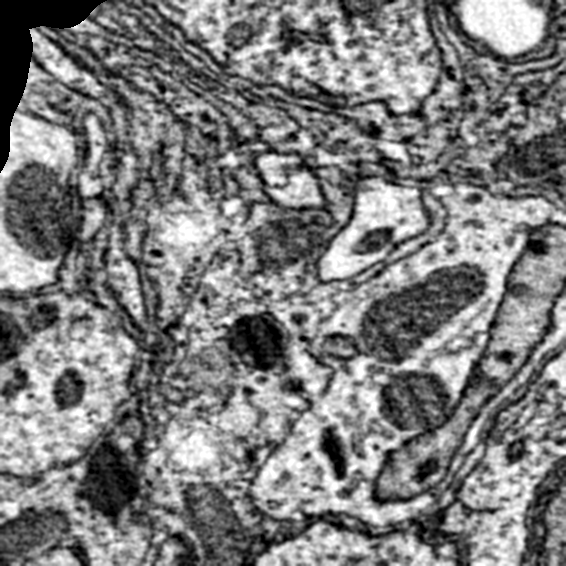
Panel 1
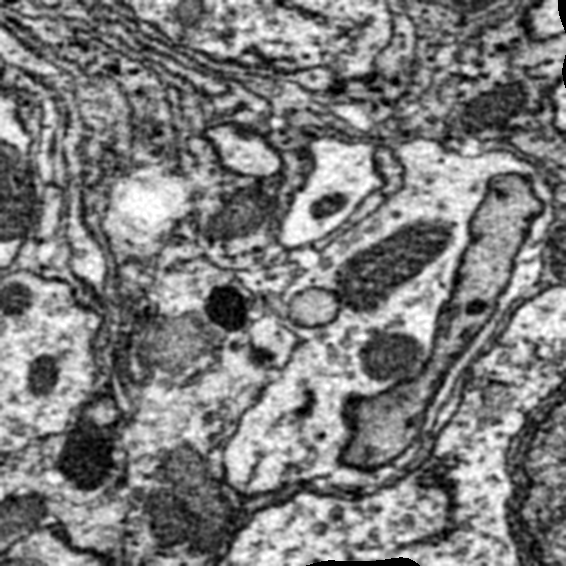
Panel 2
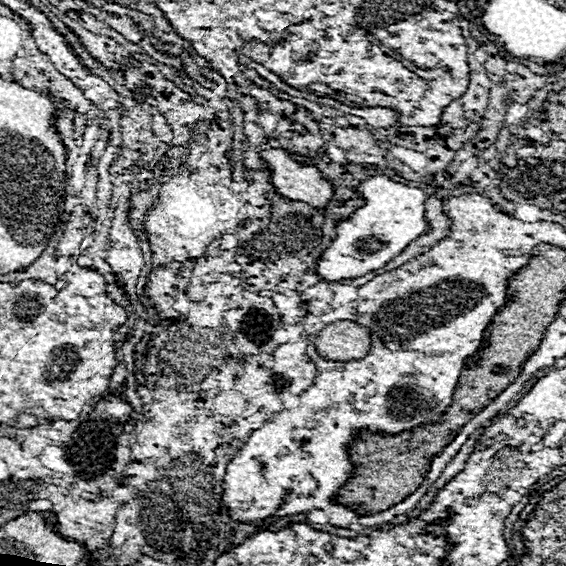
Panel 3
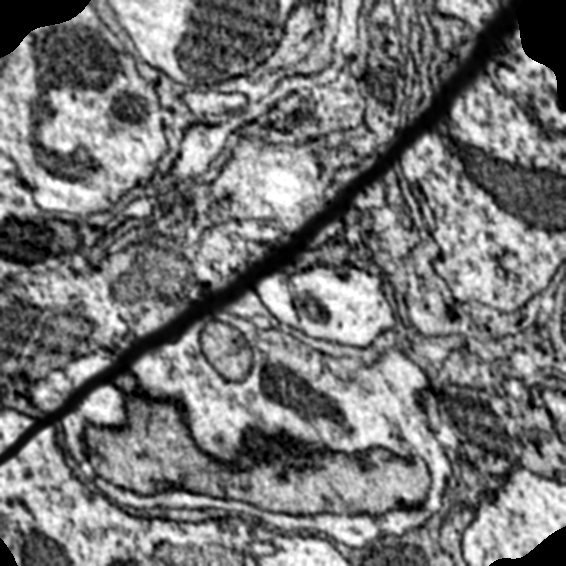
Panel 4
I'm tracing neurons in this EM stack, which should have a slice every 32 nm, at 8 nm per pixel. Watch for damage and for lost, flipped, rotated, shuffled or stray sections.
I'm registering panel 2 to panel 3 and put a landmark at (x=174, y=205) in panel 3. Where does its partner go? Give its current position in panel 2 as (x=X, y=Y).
(x=123, y=203)

